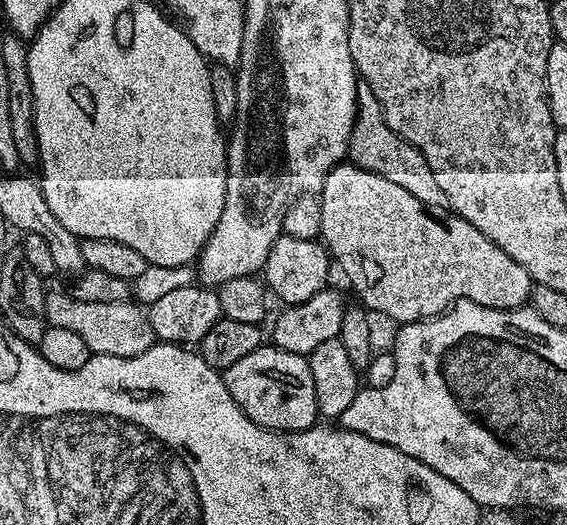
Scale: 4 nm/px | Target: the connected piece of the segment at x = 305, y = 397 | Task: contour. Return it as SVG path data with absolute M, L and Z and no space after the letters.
M264 344L259 350L250 352L250 356L242 356L242 360L223 371L223 375L226 388L230 396L234 396L238 408L267 430L295 432L317 425L314 376L310 376L310 364L305 355Z

